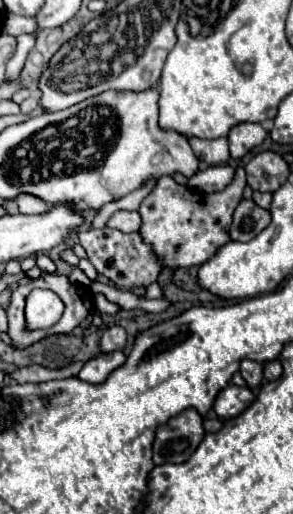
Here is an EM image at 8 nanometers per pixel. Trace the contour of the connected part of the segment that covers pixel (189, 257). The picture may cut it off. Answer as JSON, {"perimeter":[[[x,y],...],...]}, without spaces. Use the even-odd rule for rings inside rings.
{"perimeter":[[[237,166],[233,182],[219,194],[201,196],[187,186],[177,184],[171,176],[163,176],[147,198],[143,198],[139,214],[141,228],[139,234],[145,244],[151,246],[151,252],[159,260],[163,270],[169,268],[193,268],[209,260],[215,250],[229,242],[231,216],[241,202],[243,188],[247,186],[245,168]]]}

